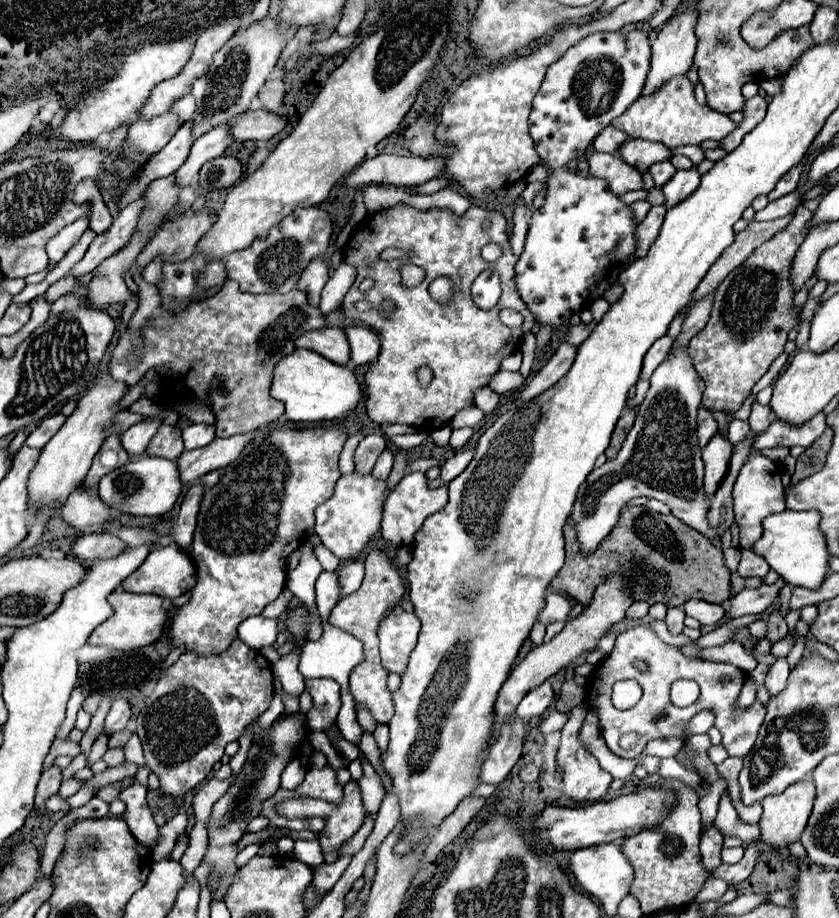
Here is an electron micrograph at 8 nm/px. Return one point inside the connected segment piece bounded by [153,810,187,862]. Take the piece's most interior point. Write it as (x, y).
(174, 828)

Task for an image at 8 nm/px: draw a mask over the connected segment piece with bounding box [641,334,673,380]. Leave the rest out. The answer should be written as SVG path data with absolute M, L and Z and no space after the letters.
M665 334L665 336L661 336L661 338L647 350L645 360L643 360L643 372L641 372L641 378L643 378L643 380L649 380L649 378L651 378L653 370L665 360L665 356L667 356L669 350L671 350L671 346L673 346L673 338Z

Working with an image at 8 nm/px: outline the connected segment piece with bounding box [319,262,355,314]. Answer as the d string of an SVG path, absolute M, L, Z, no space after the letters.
M341 262L339 268L333 272L333 276L329 278L329 282L325 284L323 288L323 294L321 294L321 312L323 314L329 314L333 312L341 302L343 302L343 296L347 294L347 290L351 288L351 278L355 276L355 268L349 266L347 262Z

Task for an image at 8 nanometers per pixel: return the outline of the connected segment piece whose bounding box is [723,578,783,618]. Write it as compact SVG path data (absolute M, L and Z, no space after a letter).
M779 578L777 584L767 586L763 584L757 590L741 590L733 598L729 598L723 608L725 608L725 618L739 618L743 614L759 614L763 612L775 598L775 594L781 590L783 580Z

